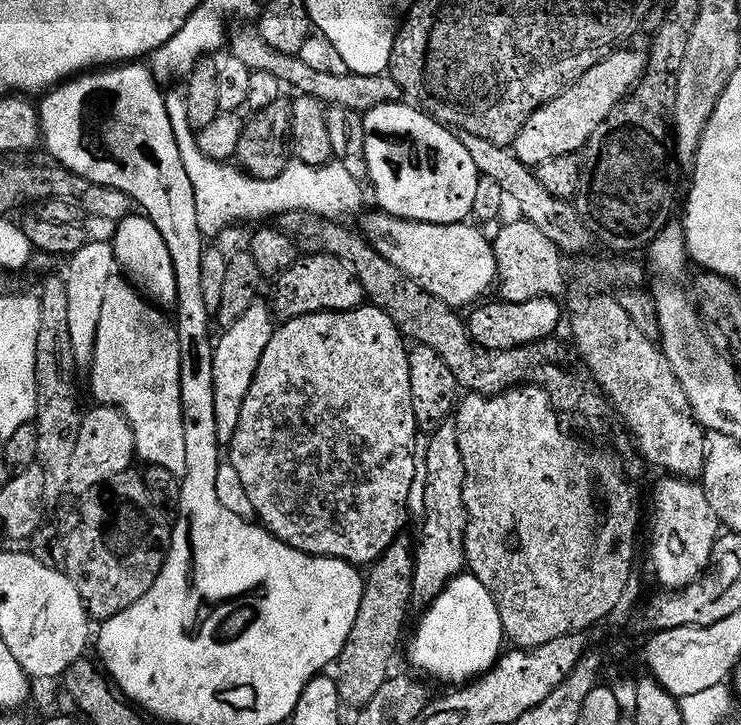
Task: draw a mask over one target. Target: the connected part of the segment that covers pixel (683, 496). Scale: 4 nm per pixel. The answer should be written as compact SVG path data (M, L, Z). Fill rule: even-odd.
M664 478L652 496L652 508L652 568L660 579L659 587L679 590L690 586L707 572L708 565L712 563L712 551L722 535L720 520L714 510L710 510L703 487L688 478Z

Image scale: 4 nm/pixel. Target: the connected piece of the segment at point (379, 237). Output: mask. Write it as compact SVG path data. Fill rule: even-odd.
M379 210L370 212L363 217L365 220L362 227L368 243L378 254L382 254L382 258L386 258L386 262L398 266L402 274L418 282L422 290L434 294L434 298L446 302L454 309L464 310L483 301L487 297L484 295L491 288L493 291L497 287L496 249L493 241L489 237L487 240L476 229L479 227L475 223L431 224L403 220Z

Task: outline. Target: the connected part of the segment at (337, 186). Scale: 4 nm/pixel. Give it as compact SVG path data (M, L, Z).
M180 86L171 91L168 90L165 93L164 101L166 102L166 114L170 117L170 124L178 145L179 158L182 159L182 166L186 166L190 186L194 186L194 206L198 206L198 226L206 238L218 235L223 228L230 227L235 220L260 220L256 222L264 222L267 221L264 220L267 216L276 218L282 212L313 212L325 218L348 218L344 216L352 216L355 212L361 211L360 213L363 213L365 211L362 184L355 181L353 175L349 175L349 171L337 162L323 164L317 168L292 162L289 163L286 170L282 170L282 174L278 174L278 178L273 180L255 180L254 177L247 174L236 176L237 169L235 167L218 160L211 160L202 154L199 148L199 137L188 122L186 90Z

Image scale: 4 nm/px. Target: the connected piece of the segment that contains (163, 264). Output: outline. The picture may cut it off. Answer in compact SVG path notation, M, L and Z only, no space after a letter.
M133 214L115 225L114 232L116 237L111 237L110 243L128 283L157 308L171 309L178 298L178 282L175 281L174 262L170 262L170 250L166 250L166 238L158 234L158 226L143 214Z

